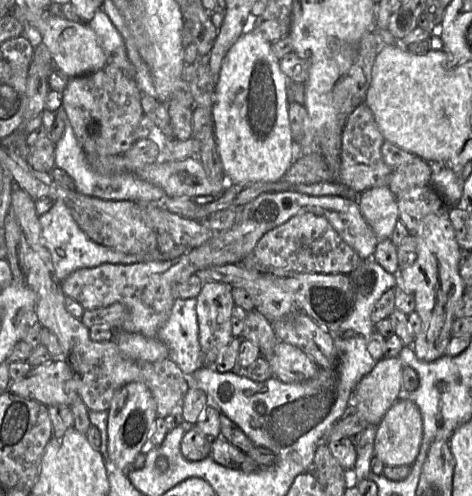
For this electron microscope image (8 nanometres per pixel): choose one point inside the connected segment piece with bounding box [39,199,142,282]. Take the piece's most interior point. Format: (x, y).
(70, 248)

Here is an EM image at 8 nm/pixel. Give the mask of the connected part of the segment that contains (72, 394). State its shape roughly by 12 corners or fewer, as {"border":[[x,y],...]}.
{"border":[[63,359],[31,367],[8,391],[46,406],[79,397]]}

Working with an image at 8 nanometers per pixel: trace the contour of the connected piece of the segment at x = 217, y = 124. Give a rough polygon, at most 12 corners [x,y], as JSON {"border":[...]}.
{"border":[[247,29],[211,109],[229,183],[280,181],[296,157],[290,81]]}

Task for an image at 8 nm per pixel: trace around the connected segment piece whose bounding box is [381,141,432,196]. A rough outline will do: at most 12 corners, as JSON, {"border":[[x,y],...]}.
{"border":[[385,141],[387,187],[396,195],[431,184],[432,165]]}

